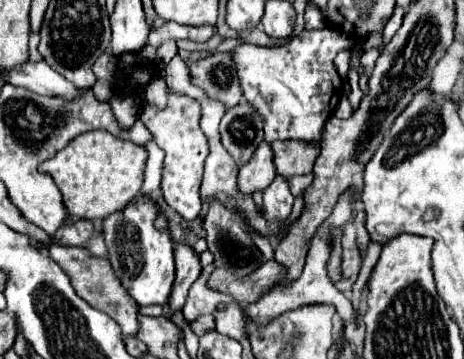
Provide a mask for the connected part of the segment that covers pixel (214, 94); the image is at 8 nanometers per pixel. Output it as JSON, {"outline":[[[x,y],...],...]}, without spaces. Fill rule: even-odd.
{"outline":[[[216,53],[196,61],[190,65],[190,79],[210,99],[224,103],[224,107],[234,107],[242,99],[238,73],[230,53]]]}

